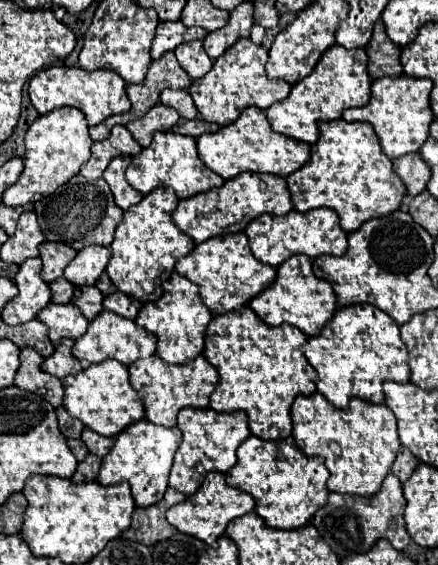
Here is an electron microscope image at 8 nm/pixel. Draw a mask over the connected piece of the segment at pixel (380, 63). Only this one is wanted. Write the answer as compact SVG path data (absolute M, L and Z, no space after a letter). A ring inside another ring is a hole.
M382 19L374 23L374 33L370 43L366 45L366 53L368 53L368 73L372 79L388 75L394 77L404 73L400 65L400 47L388 39Z

